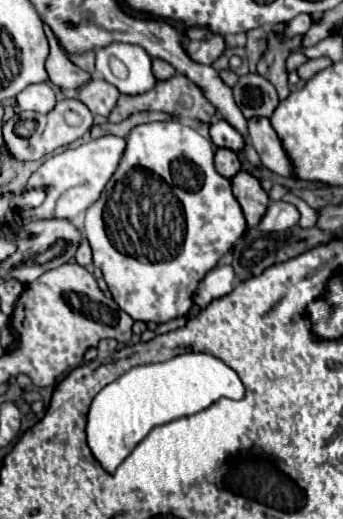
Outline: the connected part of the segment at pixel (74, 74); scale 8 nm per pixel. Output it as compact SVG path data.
M43 24L45 34L49 41L50 53L47 59L47 73L49 73L49 81L61 89L77 89L83 83L87 83L91 79L89 73L85 73L83 69L79 69L77 65L73 65L65 53L59 49L57 39L49 26Z

